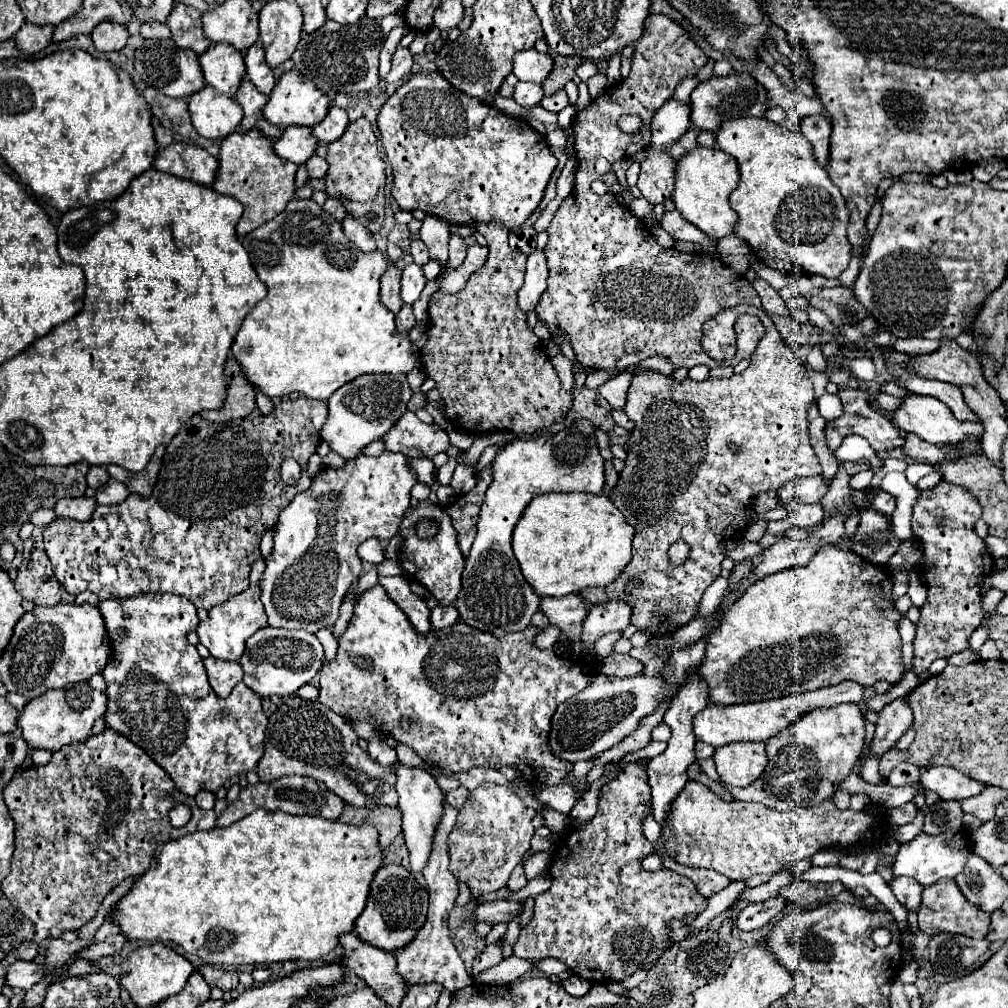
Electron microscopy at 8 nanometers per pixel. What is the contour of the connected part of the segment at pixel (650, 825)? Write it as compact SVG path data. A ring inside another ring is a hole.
M652 816L646 818L646 820L644 820L644 836L646 836L652 844L656 844L656 838L660 838L660 834L662 834L660 824L656 824L656 820L654 820Z

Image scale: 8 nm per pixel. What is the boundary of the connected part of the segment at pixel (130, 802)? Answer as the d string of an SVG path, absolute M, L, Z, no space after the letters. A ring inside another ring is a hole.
M108 728L84 742L74 742L72 746L64 746L64 750L54 752L46 766L18 770L4 788L4 800L16 824L16 850L10 874L2 882L2 894L34 924L36 942L62 938L66 930L80 930L96 916L102 900L122 880L140 876L150 868L158 842L176 840L196 830L212 830L218 818L214 810L200 810L194 798L186 796L184 800L184 794L176 790L172 778L168 778L168 774L152 762L142 748ZM178 802L186 802L192 810L192 818L184 828L174 828L168 818L168 810ZM96 848L112 854L114 862L98 862L92 856L92 850Z

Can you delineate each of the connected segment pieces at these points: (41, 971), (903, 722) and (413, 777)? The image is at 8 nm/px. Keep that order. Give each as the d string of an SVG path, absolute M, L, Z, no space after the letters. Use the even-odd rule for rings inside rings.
M18 960L14 964L10 964L8 972L6 972L6 984L10 984L12 988L20 988L20 990L30 990L34 984L38 984L44 976L48 974L48 970L38 964L38 962L26 962L26 960Z
M900 696L884 706L884 710L880 710L870 754L884 754L908 730L908 726L912 726L912 710L908 710L904 698L906 696Z
M400 762L392 764L394 768L394 776L398 780L396 790L400 796L400 812L402 812L402 834L406 838L406 846L410 852L410 862L412 862L412 870L422 870L424 864L428 862L428 854L432 848L432 836L434 836L434 828L442 816L442 792L440 786L436 782L436 778L432 774L428 774L424 768L416 768L416 766L404 766Z

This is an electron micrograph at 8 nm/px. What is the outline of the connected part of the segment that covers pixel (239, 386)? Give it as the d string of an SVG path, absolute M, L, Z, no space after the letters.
M228 356L224 374L228 380L228 388L222 408L200 412L200 416L210 422L228 422L236 418L246 418L256 408L256 400L254 400L256 392L252 390L252 384L244 380L244 376L240 374L240 366L236 364L234 356Z

